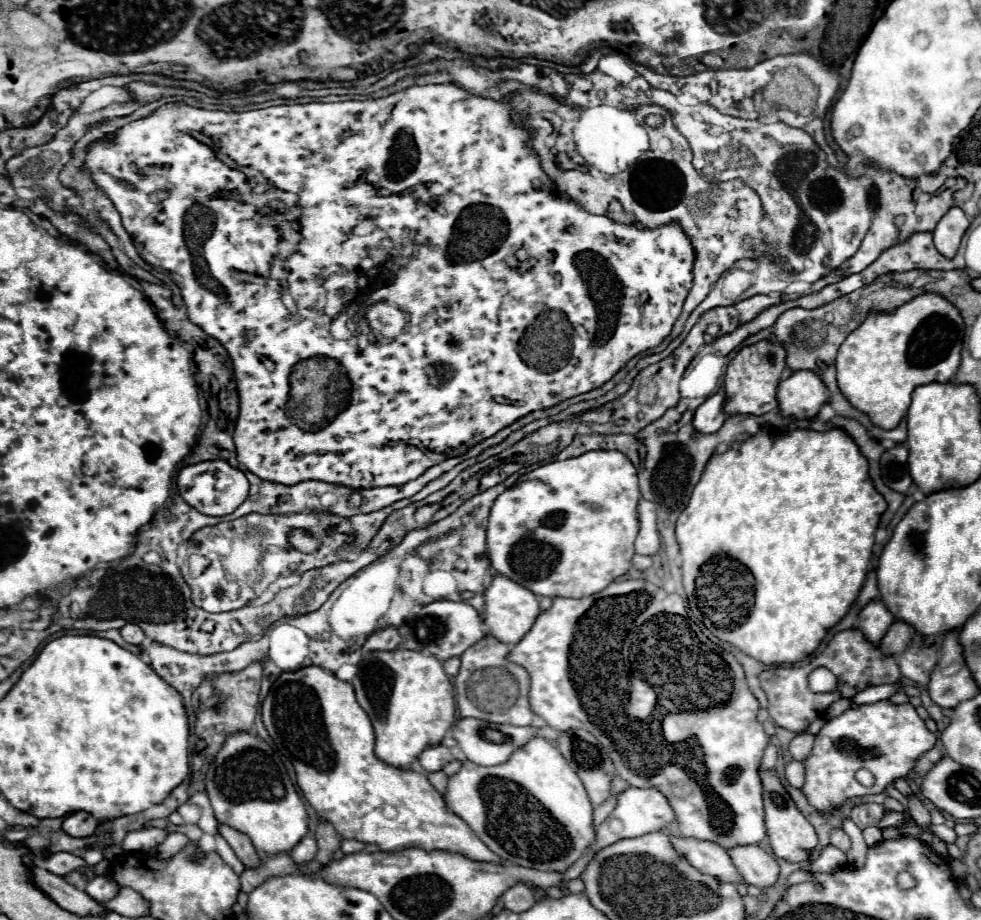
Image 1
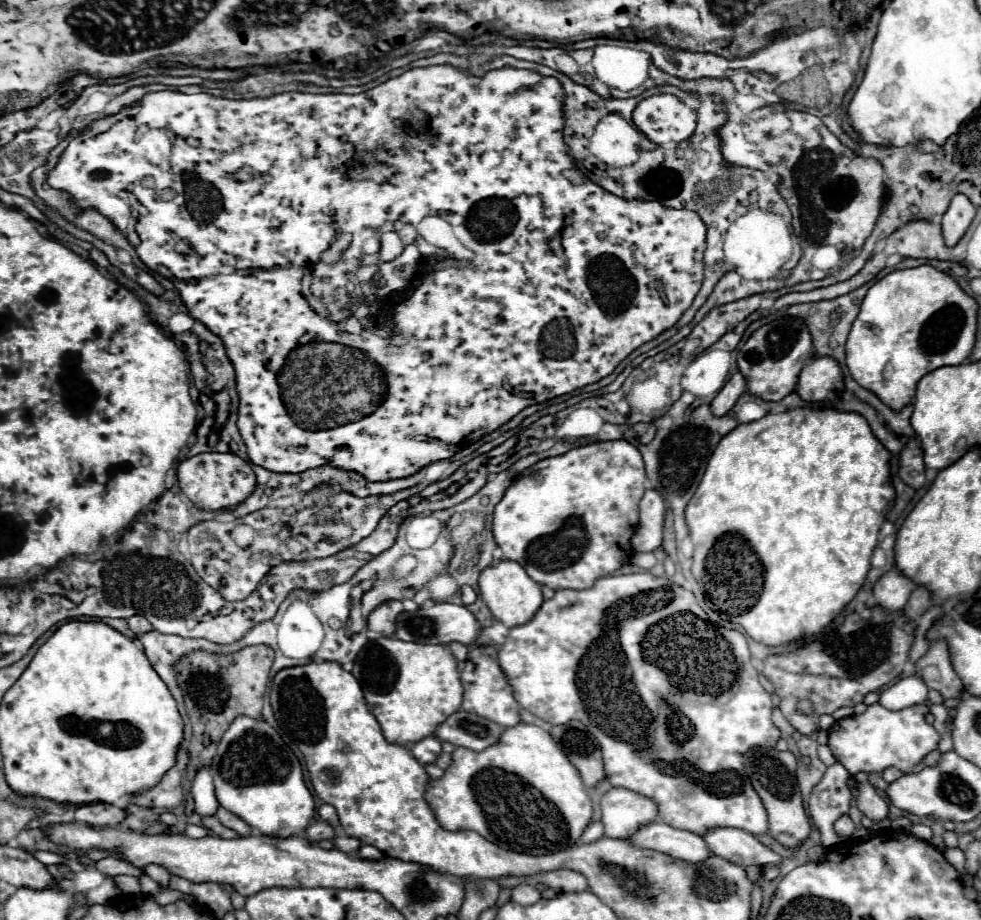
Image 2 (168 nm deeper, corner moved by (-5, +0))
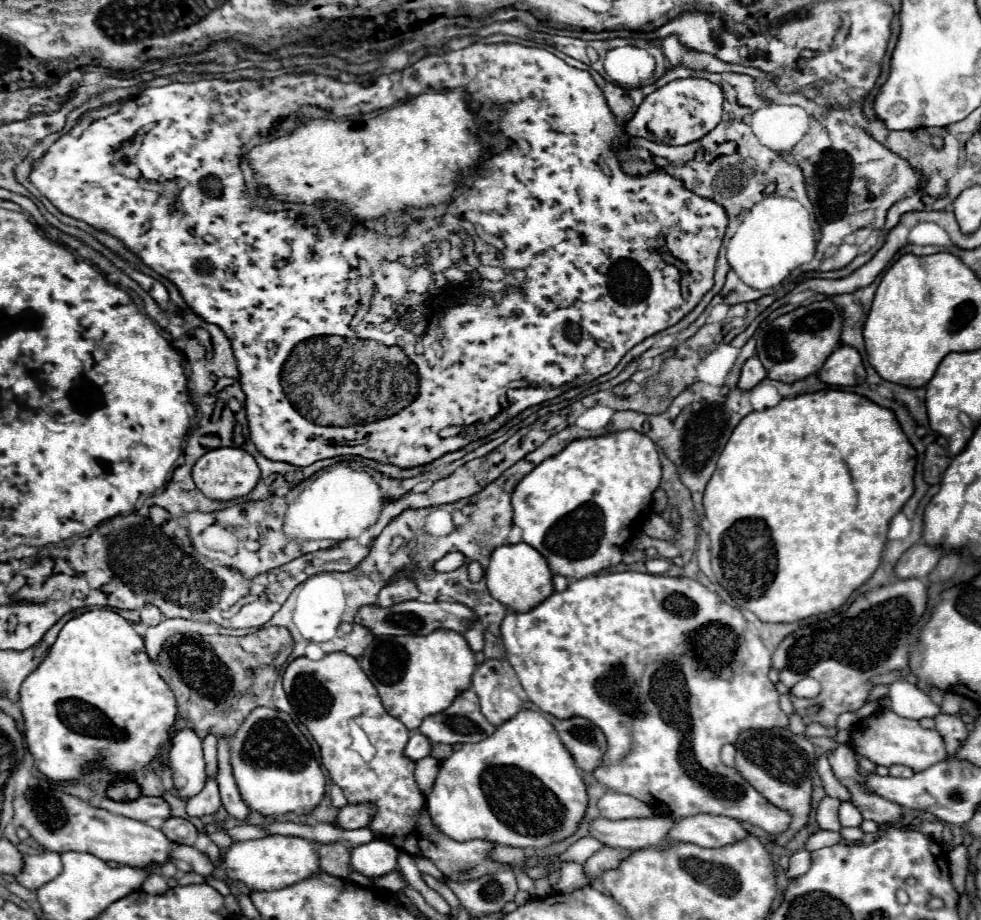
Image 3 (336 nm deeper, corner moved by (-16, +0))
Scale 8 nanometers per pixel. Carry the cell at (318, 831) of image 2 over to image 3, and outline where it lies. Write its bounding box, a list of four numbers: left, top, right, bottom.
[336,805,374,829]

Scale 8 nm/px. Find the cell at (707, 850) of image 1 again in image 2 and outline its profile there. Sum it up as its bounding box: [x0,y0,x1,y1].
[627,821,711,863]

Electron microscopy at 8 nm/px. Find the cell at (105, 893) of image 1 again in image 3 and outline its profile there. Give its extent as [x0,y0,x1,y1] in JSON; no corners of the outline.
[140,873,168,895]

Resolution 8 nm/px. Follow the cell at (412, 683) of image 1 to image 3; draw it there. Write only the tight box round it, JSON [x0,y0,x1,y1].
[360,629,476,731]

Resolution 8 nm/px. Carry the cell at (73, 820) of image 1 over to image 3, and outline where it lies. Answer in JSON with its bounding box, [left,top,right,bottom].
[100,797,170,821]

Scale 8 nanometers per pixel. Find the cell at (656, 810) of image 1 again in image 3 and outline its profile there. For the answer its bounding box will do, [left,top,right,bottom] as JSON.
[598,791,654,821]

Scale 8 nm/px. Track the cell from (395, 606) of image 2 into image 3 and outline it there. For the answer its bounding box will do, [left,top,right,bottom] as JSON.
[378,571,418,607]

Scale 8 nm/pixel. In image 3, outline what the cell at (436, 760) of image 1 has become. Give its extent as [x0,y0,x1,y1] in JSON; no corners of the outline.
[404,731,432,761]

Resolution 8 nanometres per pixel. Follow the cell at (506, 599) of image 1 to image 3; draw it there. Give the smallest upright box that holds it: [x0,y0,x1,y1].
[486,543,554,613]

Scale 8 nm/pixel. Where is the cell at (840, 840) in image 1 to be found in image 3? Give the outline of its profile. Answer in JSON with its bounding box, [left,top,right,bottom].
[840,801,862,827]

